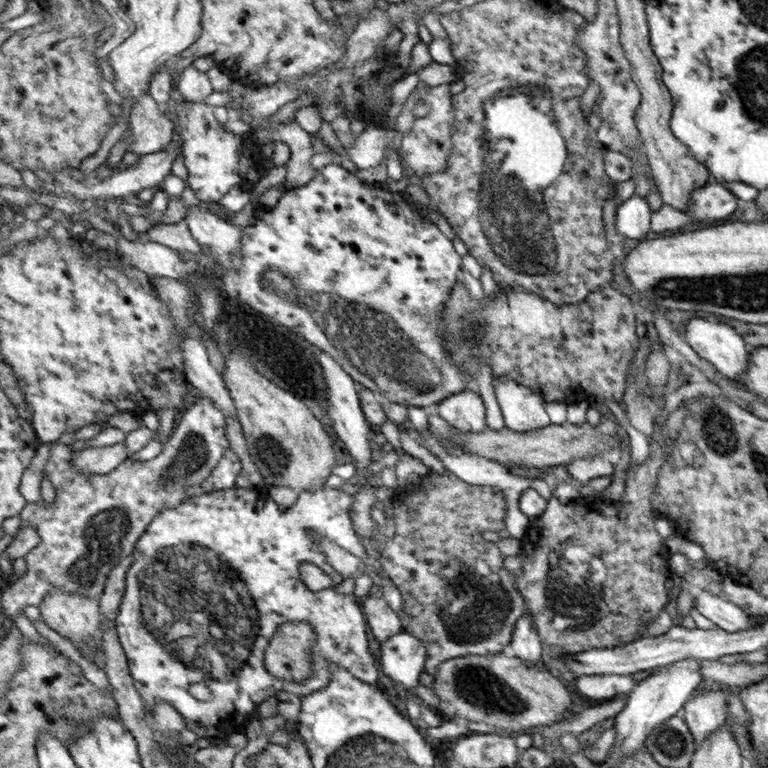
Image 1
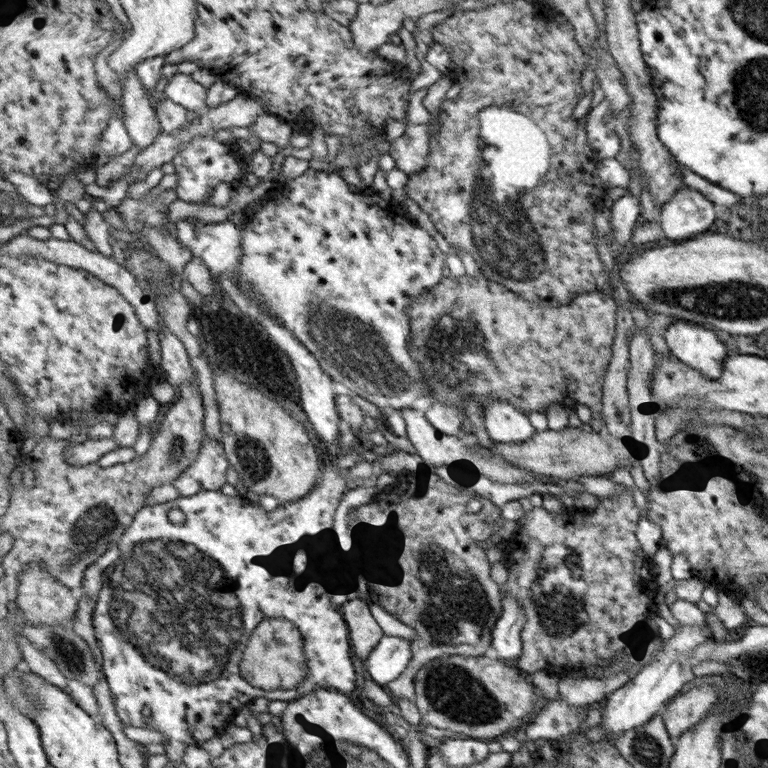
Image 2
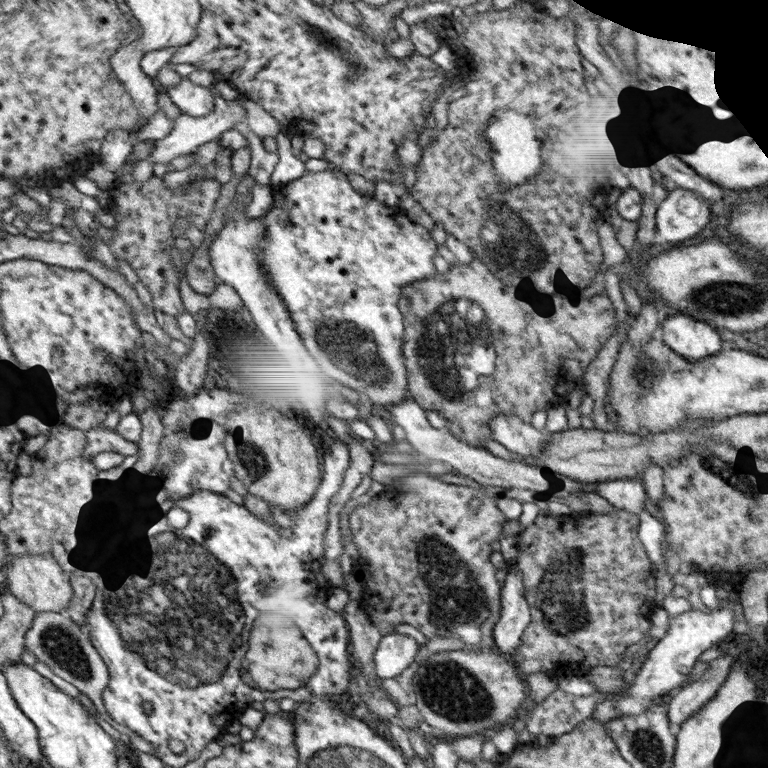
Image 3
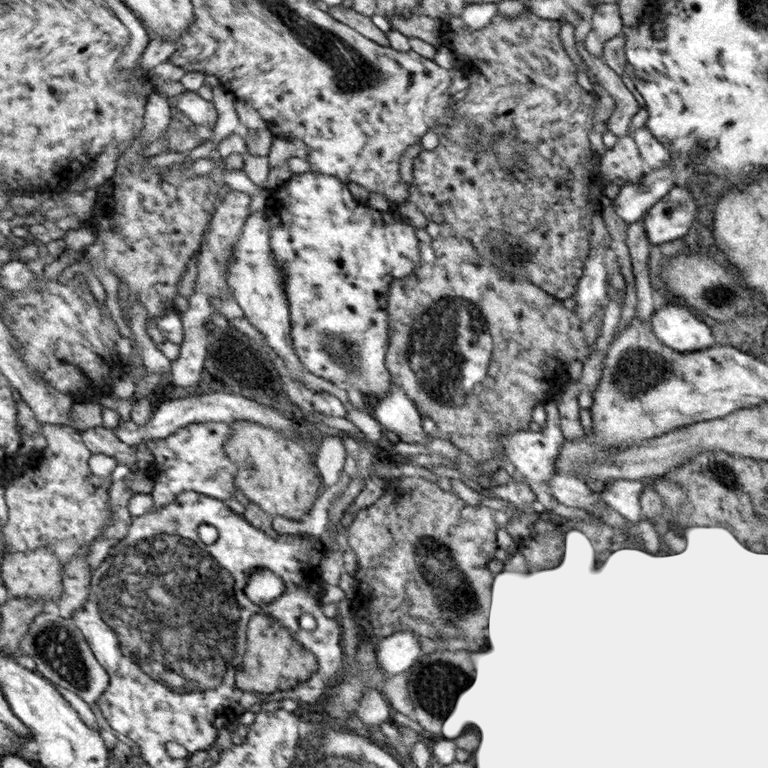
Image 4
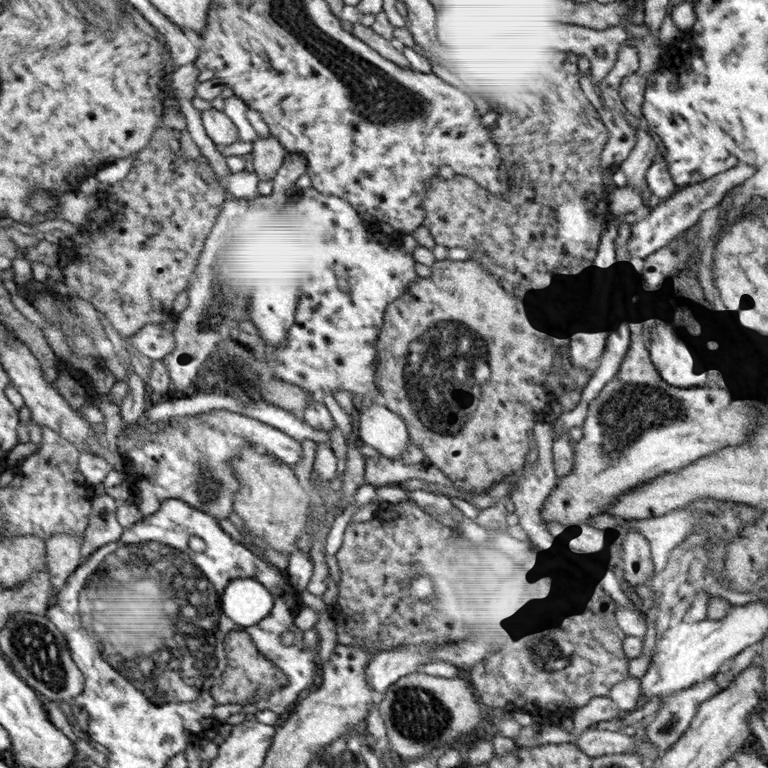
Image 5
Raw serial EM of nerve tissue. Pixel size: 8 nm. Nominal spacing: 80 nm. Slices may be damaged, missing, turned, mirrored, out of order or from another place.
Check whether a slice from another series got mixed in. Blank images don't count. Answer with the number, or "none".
none

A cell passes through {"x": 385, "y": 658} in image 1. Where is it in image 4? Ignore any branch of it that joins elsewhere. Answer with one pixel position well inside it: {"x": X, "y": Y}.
{"x": 397, "y": 654}

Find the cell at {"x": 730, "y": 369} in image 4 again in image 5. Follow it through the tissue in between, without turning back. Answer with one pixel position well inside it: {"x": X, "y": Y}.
{"x": 639, "y": 428}

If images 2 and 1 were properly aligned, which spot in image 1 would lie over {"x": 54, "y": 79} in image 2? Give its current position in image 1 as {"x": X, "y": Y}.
{"x": 66, "y": 80}

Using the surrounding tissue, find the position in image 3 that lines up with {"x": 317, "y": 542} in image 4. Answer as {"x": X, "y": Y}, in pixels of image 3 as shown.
{"x": 321, "y": 539}

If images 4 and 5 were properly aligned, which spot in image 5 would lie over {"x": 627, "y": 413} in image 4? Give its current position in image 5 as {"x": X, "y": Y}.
{"x": 620, "y": 451}

